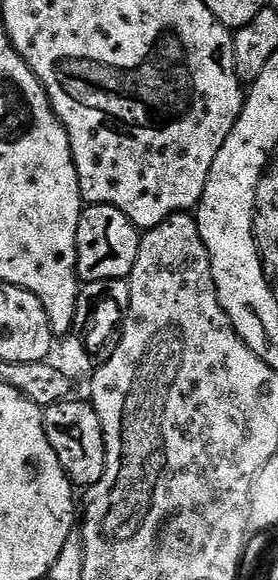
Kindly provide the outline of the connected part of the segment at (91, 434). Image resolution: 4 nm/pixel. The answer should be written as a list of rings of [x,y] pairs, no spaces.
[[[75,400],[58,401],[56,405],[46,406],[43,409],[43,426],[49,447],[53,447],[72,486],[90,487],[101,479],[101,475],[105,475],[105,439],[95,406],[86,400]]]

